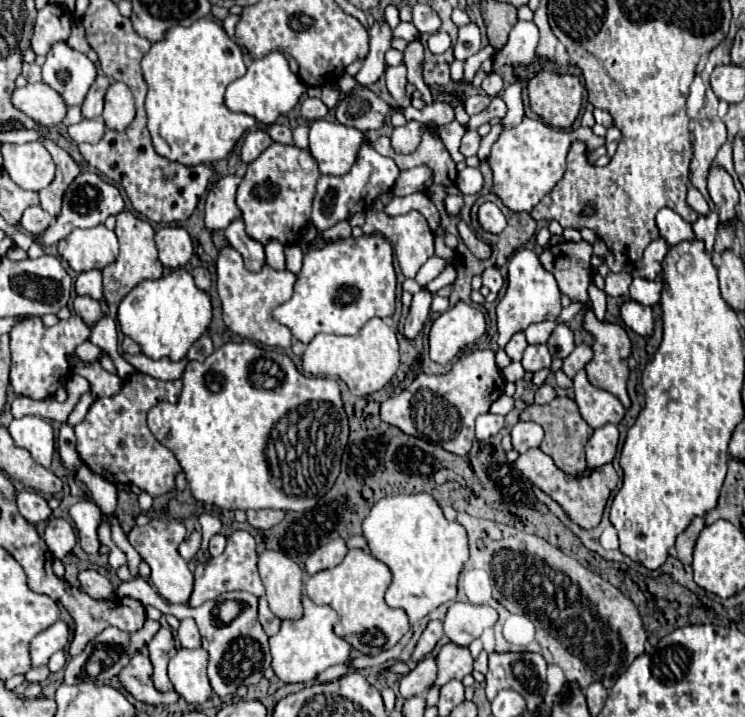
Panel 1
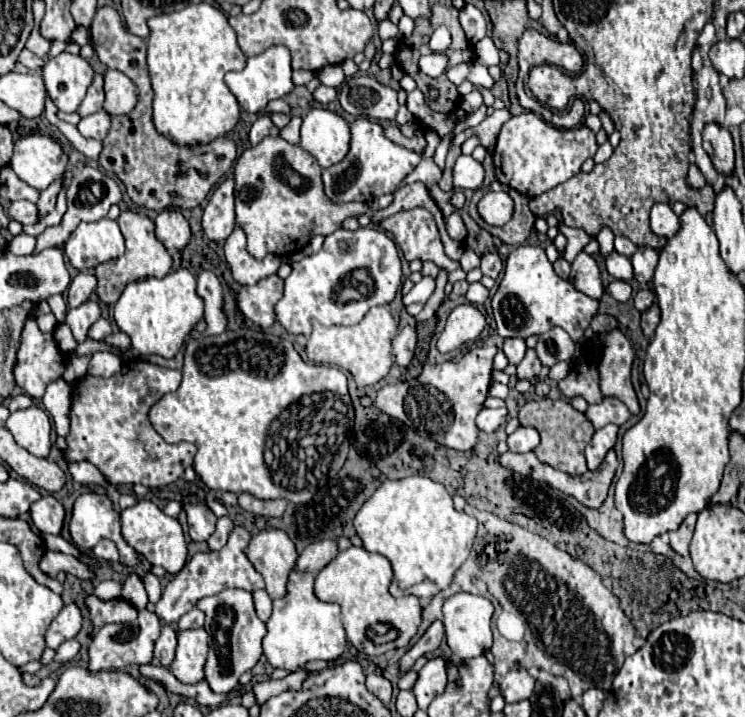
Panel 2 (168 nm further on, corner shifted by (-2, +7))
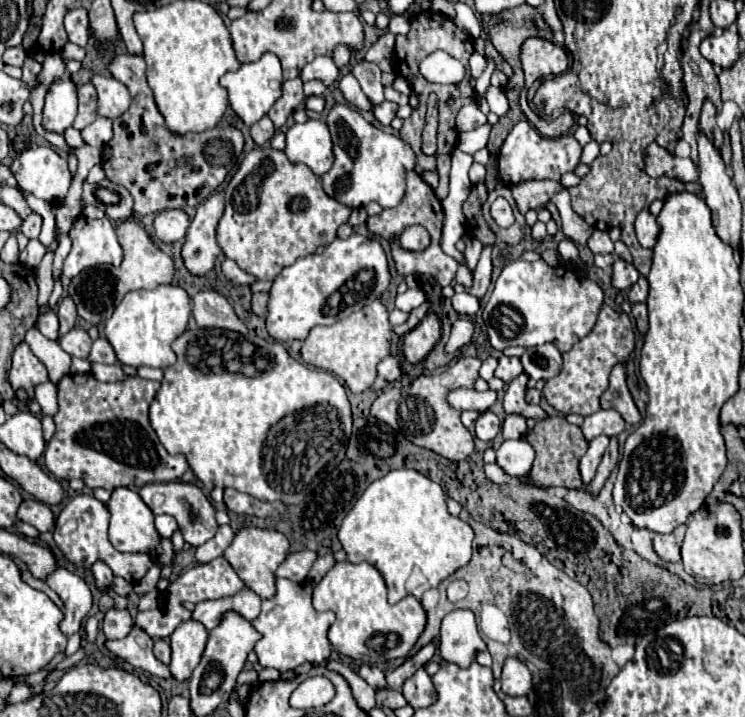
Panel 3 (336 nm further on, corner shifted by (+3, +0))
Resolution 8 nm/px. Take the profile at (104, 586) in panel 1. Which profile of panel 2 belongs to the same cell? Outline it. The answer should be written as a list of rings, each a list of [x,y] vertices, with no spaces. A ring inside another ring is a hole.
[[[47,550],[43,554],[43,558],[39,560],[39,568],[47,576],[51,576],[51,578],[55,578],[59,572],[67,572],[67,574],[73,574],[73,576],[83,578],[83,580],[91,580],[93,578],[91,570],[83,562],[79,562],[75,556],[63,554],[63,552],[51,552],[51,550]]]

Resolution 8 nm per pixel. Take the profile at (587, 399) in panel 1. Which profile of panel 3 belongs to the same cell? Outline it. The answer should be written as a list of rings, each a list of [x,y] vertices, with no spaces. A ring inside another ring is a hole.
[[[598,411],[598,413],[592,413],[584,419],[582,423],[582,433],[586,437],[586,441],[592,441],[594,437],[598,435],[608,435],[608,437],[614,437],[618,435],[620,431],[624,431],[626,423],[622,419],[622,415],[618,411]]]

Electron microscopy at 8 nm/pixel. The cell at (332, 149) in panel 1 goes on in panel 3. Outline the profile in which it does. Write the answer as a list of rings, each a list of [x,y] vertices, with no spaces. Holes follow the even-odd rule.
[[[318,119],[294,123],[286,133],[286,155],[292,163],[308,165],[314,175],[324,175],[334,165],[328,125]]]

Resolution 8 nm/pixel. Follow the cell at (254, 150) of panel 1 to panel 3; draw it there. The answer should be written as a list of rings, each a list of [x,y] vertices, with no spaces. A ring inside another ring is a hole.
[[[262,117],[258,123],[254,123],[250,127],[250,135],[252,135],[252,139],[254,139],[254,143],[258,147],[266,145],[272,139],[274,133],[276,133],[276,129],[274,129],[274,125],[272,125],[272,121],[268,117]]]

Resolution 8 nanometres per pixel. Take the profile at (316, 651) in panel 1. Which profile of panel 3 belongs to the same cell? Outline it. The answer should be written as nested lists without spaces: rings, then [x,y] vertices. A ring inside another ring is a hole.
[[[276,579],[276,597],[262,601],[262,613],[256,621],[252,621],[254,629],[262,633],[262,639],[254,647],[262,667],[288,671],[296,669],[302,663],[322,665],[330,659],[332,645],[328,641],[328,629],[332,627],[336,615],[332,611],[318,613],[312,607],[312,589],[314,583],[310,579]]]

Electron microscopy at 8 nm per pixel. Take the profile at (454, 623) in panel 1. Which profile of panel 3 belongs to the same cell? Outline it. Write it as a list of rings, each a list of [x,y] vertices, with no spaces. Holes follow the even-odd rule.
[[[456,609],[448,613],[442,619],[440,629],[442,659],[460,667],[468,667],[476,661],[476,655],[480,651],[486,651],[486,643],[478,633],[476,615],[470,609]]]

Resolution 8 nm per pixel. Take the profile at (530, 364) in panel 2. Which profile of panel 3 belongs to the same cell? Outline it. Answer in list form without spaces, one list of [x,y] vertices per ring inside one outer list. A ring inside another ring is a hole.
[[[520,373],[520,377],[516,377],[516,379],[512,379],[508,383],[508,389],[506,389],[506,395],[504,395],[504,411],[506,413],[520,413],[524,417],[538,417],[538,419],[542,419],[542,417],[546,417],[542,407],[528,405],[524,401],[528,379],[530,377],[526,373]]]

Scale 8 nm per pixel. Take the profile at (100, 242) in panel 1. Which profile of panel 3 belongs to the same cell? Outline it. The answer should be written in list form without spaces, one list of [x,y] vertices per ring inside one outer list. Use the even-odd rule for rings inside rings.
[[[78,217],[70,229],[72,251],[68,253],[62,273],[66,277],[76,277],[89,267],[99,265],[119,266],[122,261],[122,249],[116,241],[112,223],[104,219]]]

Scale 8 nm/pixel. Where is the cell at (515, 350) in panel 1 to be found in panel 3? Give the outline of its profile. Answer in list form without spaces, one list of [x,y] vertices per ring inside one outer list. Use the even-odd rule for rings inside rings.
[[[502,355],[498,359],[498,367],[496,367],[496,377],[500,377],[504,383],[510,383],[514,377],[518,377],[522,373],[522,365],[518,357],[506,357]]]

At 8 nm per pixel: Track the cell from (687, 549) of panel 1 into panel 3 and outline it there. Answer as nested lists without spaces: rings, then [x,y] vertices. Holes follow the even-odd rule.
[[[686,525],[676,527],[670,535],[654,535],[654,551],[664,561],[680,561],[680,545],[686,533]]]

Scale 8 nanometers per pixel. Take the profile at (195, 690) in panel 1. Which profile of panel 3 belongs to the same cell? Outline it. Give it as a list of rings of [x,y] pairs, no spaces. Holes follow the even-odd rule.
[[[184,621],[172,633],[172,663],[170,673],[176,681],[188,681],[192,677],[194,667],[200,663],[204,645],[206,645],[206,629],[196,621]]]

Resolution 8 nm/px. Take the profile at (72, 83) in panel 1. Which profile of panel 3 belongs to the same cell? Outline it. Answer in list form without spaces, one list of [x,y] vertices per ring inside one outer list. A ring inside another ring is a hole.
[[[56,79],[46,93],[42,125],[50,131],[62,133],[66,127],[72,125],[76,117],[76,105],[78,85],[72,79]]]

